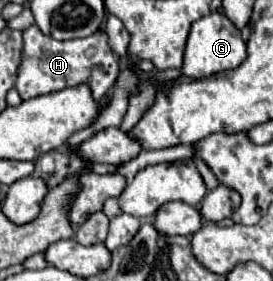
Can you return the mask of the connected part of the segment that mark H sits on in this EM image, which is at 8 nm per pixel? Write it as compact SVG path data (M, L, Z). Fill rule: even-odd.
M34 24L22 32L22 38L24 38L22 62L18 66L18 78L16 78L16 90L22 100L30 100L78 84L88 84L92 88L94 98L100 100L114 86L118 78L120 72L118 58L110 50L108 36L102 30L86 38L58 42L50 36L44 36L40 28Z

